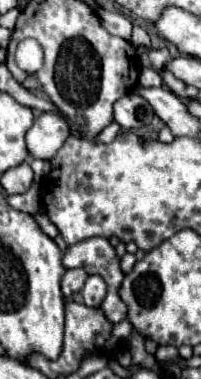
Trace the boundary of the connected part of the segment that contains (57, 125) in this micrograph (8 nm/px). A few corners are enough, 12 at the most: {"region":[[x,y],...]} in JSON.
{"region":[[42,113],[26,133],[32,159],[52,159],[70,127]]}

